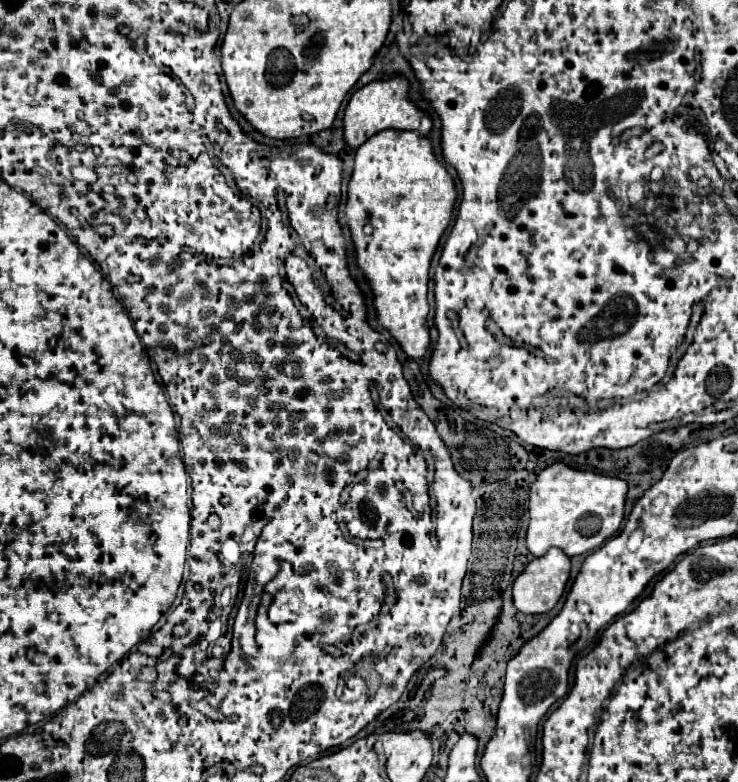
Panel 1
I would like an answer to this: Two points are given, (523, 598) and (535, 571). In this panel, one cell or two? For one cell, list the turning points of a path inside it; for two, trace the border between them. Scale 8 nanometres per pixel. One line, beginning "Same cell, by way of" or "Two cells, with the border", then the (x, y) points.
Same cell, by way of (532, 585)

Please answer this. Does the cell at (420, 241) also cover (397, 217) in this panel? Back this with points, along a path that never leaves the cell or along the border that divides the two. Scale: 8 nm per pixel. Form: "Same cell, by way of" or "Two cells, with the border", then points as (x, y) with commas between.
Same cell, by way of (394, 225)

